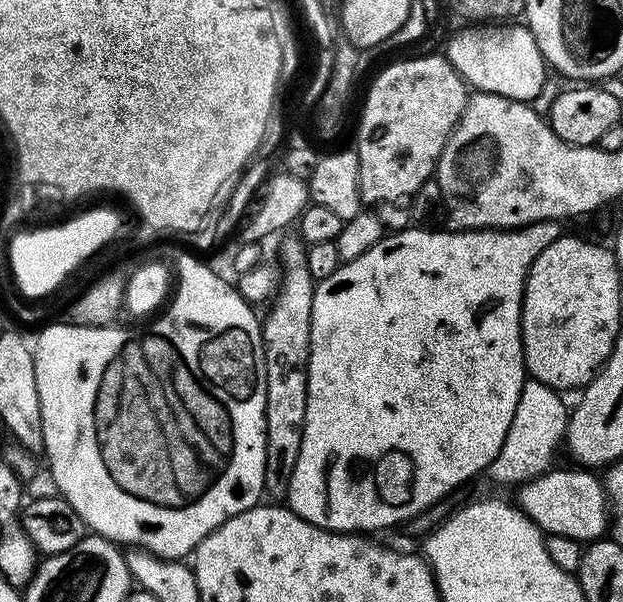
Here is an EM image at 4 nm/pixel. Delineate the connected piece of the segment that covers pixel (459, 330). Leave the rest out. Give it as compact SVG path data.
M538 221L522 229L465 229L462 231L442 231L434 233L425 227L408 227L385 235L365 255L352 261L340 264L329 279L318 282L313 295L313 315L311 316L311 358L307 364L307 406L305 407L305 423L303 424L303 438L301 439L301 455L297 455L297 467L293 467L293 479L289 479L289 491L285 498L286 504L298 517L313 523L322 529L332 529L335 533L359 533L371 531L367 529L387 529L390 525L410 522L412 517L424 513L427 509L434 509L440 504L442 497L447 497L458 485L471 481L479 472L490 470L493 459L497 459L497 451L501 451L501 443L505 443L505 435L509 435L509 423L513 423L513 411L517 411L517 399L521 399L523 382L525 380L525 366L523 363L523 288L527 282L527 272L531 270L533 259L549 247L561 236L561 225L558 221Z

